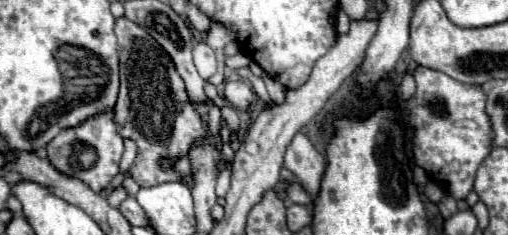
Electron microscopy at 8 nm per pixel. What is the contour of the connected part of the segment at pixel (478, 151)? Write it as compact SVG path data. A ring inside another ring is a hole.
M419 66L415 70L415 82L417 82L417 90L407 100L407 116L409 116L409 122L415 126L415 138L413 138L415 162L421 168L435 168L437 180L445 182L449 194L455 200L463 200L473 190L473 180L475 180L475 172L479 164L491 152L491 124L489 124L489 116L485 114L485 94L481 92L479 86L461 84L449 78L447 74L425 68L425 66Z

